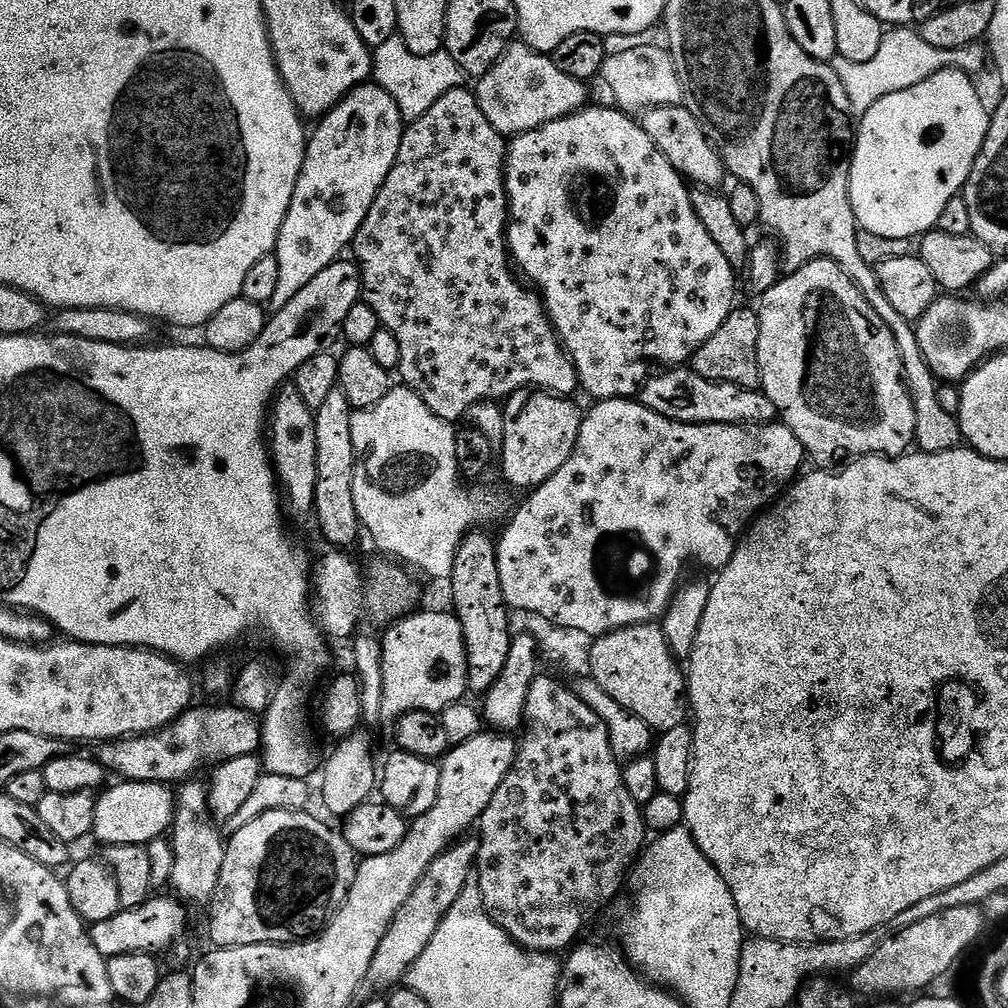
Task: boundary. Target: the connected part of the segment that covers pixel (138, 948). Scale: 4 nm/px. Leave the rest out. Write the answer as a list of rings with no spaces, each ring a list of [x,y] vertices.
[[[164,894],[153,895],[142,906],[125,908],[114,914],[114,918],[91,925],[92,941],[94,946],[98,946],[98,954],[106,958],[121,956],[127,952],[160,954],[163,948],[170,947],[183,934],[184,927],[188,924],[189,909],[171,895],[160,895]]]

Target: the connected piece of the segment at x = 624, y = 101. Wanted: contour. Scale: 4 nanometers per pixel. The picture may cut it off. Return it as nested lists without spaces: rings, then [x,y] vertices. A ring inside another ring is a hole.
[[[651,31],[604,37],[606,54],[602,81],[612,91],[615,107],[629,114],[650,108],[670,108],[684,104],[684,87],[672,53],[667,47],[648,44]],[[640,108],[640,109],[639,109]]]

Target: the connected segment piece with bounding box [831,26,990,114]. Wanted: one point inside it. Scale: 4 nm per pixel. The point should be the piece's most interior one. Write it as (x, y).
(905, 58)

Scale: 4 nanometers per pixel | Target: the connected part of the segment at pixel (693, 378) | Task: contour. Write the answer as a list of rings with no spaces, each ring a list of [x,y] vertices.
[[[672,366],[649,376],[638,399],[650,410],[687,424],[771,424],[777,419],[774,402],[763,391],[707,380],[688,366]]]

